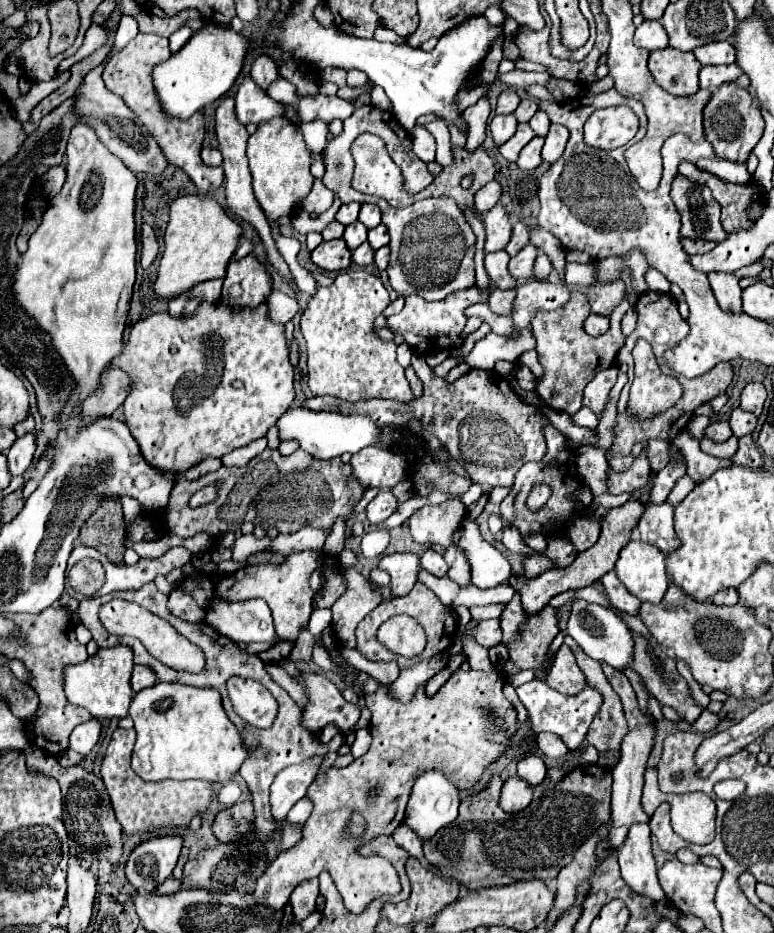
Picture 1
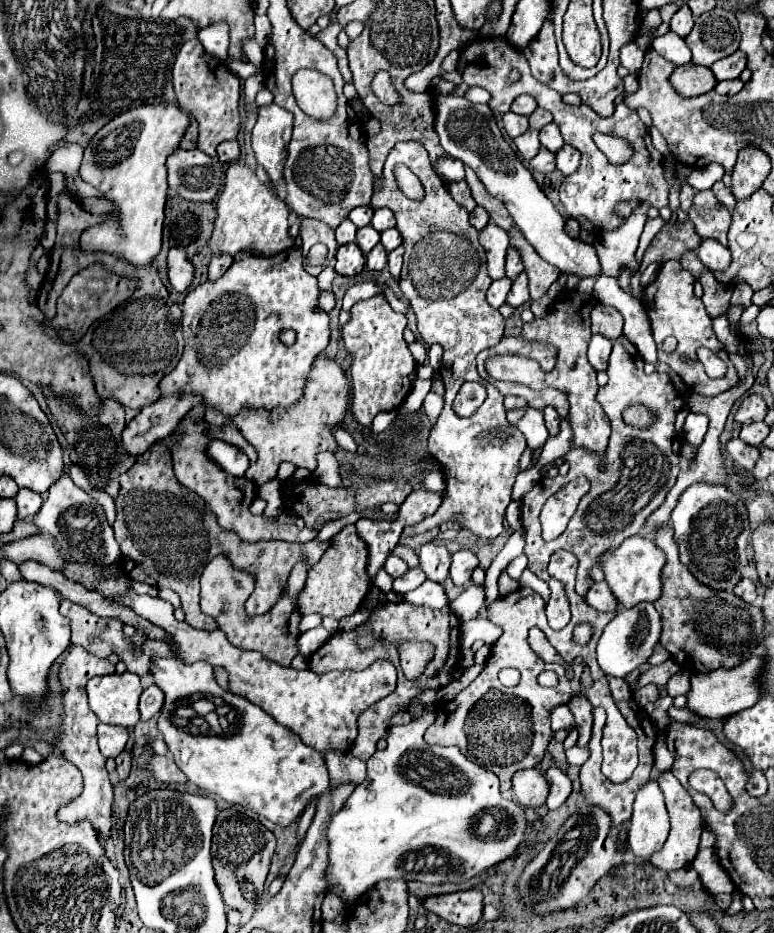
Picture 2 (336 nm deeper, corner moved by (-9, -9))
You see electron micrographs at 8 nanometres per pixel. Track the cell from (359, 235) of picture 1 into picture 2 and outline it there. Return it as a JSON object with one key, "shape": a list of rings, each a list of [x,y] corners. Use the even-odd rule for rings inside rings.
{"shape":[[[367,225],[367,227],[363,227],[363,229],[357,229],[357,245],[361,247],[361,251],[367,255],[375,245],[379,243],[379,233],[371,227],[371,225]]]}

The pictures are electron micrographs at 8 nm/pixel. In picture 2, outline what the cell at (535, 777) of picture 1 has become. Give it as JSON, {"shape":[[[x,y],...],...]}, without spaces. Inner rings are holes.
{"shape":[[[551,767],[545,771],[545,779],[549,783],[549,797],[547,797],[547,807],[549,809],[559,809],[565,799],[569,797],[571,793],[571,781],[569,777],[557,769],[557,767]]]}

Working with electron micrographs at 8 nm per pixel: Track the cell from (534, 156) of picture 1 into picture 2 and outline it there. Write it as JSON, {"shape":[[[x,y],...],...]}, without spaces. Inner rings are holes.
{"shape":[[[541,147],[541,151],[529,163],[531,163],[531,169],[535,169],[539,173],[555,171],[555,155],[549,153],[545,147]]]}

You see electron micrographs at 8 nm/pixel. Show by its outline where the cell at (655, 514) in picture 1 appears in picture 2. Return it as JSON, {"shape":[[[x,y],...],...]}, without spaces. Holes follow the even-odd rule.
{"shape":[[[695,483],[691,485],[677,501],[677,507],[671,513],[671,527],[675,531],[675,543],[679,545],[681,563],[703,583],[713,589],[733,591],[735,583],[741,579],[741,569],[749,563],[747,541],[749,541],[749,519],[743,501],[739,501],[727,487]]]}

